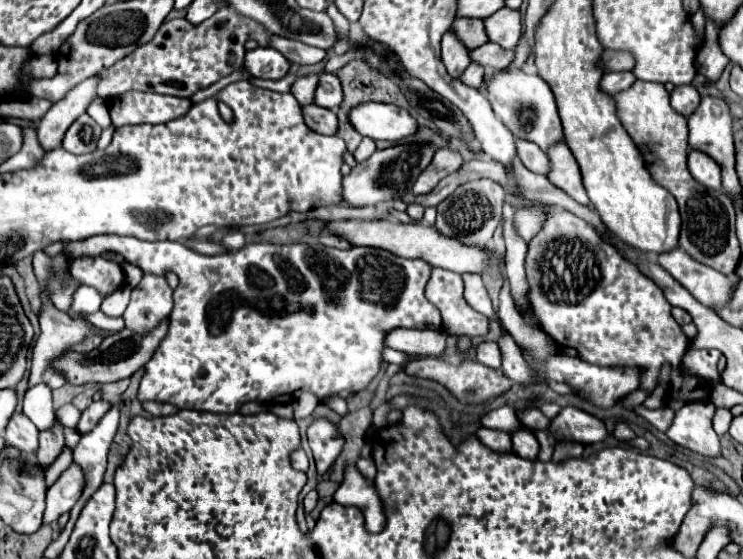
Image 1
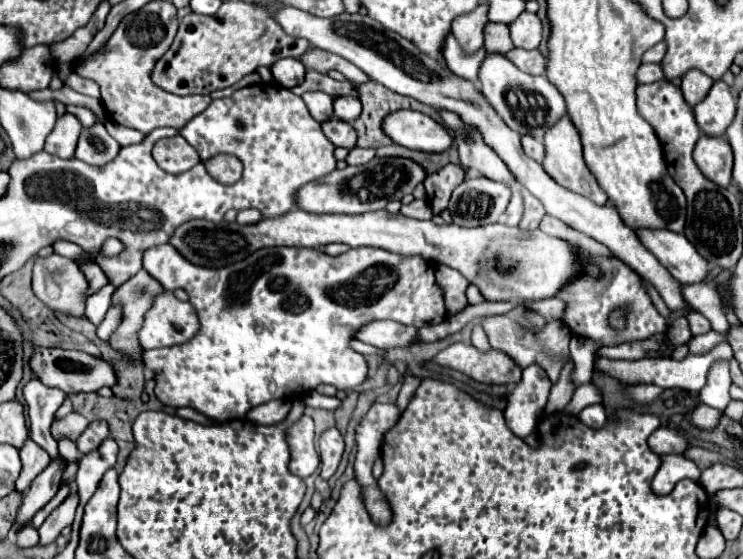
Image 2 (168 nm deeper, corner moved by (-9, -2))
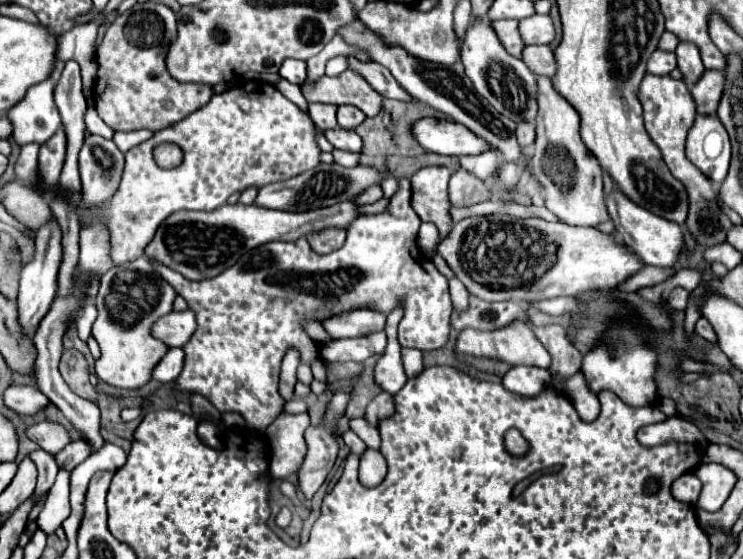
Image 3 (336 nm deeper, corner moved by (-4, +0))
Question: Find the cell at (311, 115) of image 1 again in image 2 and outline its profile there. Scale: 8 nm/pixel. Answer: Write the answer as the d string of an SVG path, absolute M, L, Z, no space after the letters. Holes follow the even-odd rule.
M332 118L326 124L322 124L322 130L334 146L342 146L342 148L350 148L350 150L356 146L356 130L348 122Z

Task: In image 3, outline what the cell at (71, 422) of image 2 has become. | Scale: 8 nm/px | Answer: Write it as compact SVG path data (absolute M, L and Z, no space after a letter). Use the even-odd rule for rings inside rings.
M39 422L39 424L33 424L27 428L27 436L37 442L43 450L51 452L51 454L59 454L69 442L69 432L63 424L57 424L57 422Z

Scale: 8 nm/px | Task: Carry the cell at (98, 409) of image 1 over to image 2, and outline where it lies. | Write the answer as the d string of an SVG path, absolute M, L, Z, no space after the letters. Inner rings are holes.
M92 422L84 434L78 438L78 450L80 454L88 454L92 450L96 450L104 440L108 438L108 426L104 422Z

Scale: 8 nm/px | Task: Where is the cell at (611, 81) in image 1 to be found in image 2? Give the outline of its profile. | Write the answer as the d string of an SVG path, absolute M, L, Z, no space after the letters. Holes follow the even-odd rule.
M642 64L636 72L638 84L648 84L648 82L658 82L660 78L664 78L664 70L662 64Z

